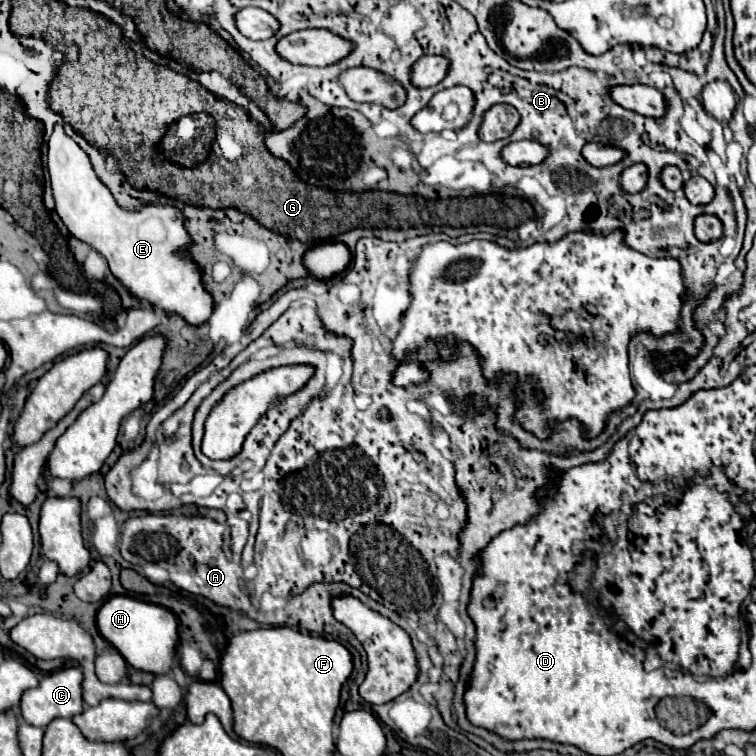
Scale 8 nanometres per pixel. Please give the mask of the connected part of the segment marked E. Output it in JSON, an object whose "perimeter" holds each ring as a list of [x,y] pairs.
{"perimeter":[[[62,124],[54,126],[48,140],[48,172],[56,212],[70,234],[94,246],[108,260],[112,274],[136,298],[144,298],[170,314],[180,314],[194,326],[210,318],[212,294],[204,288],[200,264],[190,256],[194,242],[184,228],[182,210],[172,204],[144,204],[140,210],[120,208],[96,176],[88,154],[64,132]]]}

